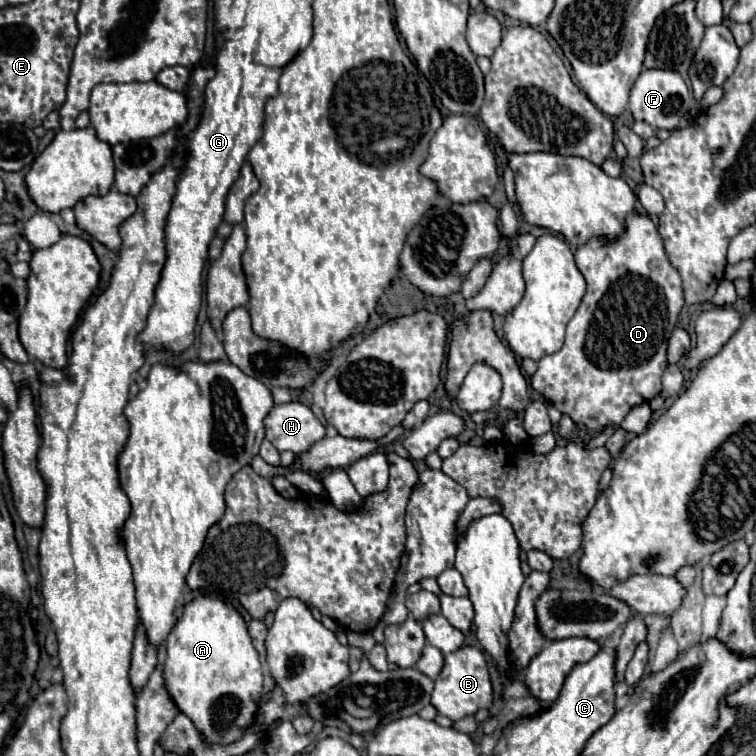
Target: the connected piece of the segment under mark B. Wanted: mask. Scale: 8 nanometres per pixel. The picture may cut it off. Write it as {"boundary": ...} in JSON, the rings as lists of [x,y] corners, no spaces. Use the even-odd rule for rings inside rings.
{"boundary":[[[461,647],[455,653],[445,655],[443,671],[435,679],[435,689],[431,695],[431,705],[437,709],[437,713],[449,717],[451,721],[457,721],[467,715],[475,715],[477,709],[489,709],[491,703],[493,687],[483,653],[477,647]]]}

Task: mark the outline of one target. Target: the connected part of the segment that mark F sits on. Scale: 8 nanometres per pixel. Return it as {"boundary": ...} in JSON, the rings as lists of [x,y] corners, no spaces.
{"boundary":[[[645,69],[639,79],[635,81],[629,97],[629,109],[635,117],[635,121],[645,121],[653,129],[677,129],[681,117],[685,117],[691,109],[691,95],[685,79],[677,71],[667,69]]]}

